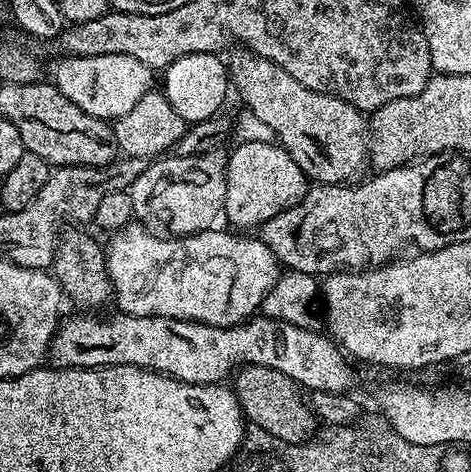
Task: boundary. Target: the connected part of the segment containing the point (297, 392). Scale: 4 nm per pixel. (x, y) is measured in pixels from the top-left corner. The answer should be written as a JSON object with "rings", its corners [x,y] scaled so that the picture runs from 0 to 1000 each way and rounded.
{"rings":[[[512,775],[499,786],[497,824],[520,888],[573,915],[580,932],[597,941],[650,936],[675,911],[675,888],[656,860],[648,828],[607,788],[563,775]]]}

